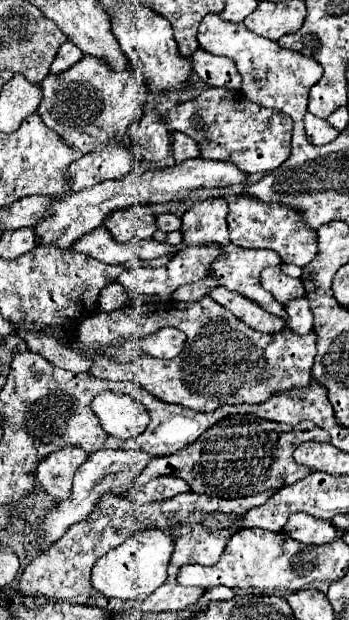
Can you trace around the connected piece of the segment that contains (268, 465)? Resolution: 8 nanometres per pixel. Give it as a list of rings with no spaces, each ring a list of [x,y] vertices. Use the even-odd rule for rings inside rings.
[[[304,420],[298,428],[290,428],[284,424],[268,422],[268,428],[260,424],[260,434],[252,434],[248,438],[226,438],[226,440],[196,440],[188,444],[180,452],[164,458],[154,458],[146,470],[134,480],[132,488],[138,492],[144,484],[156,476],[176,476],[188,482],[190,490],[196,494],[214,494],[214,496],[246,496],[254,492],[264,492],[270,488],[282,488],[298,482],[308,476],[310,470],[302,468],[294,462],[292,454],[302,442],[330,442],[330,434],[318,428],[314,422]]]

